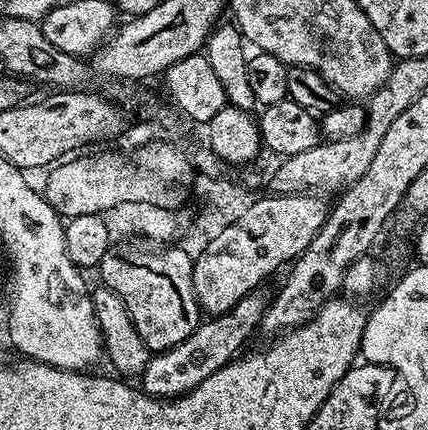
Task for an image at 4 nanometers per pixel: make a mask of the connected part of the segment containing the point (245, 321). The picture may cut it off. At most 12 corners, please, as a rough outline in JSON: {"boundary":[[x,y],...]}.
{"boundary":[[251,291],[152,354],[142,390],[174,399],[230,363],[272,292]]}

